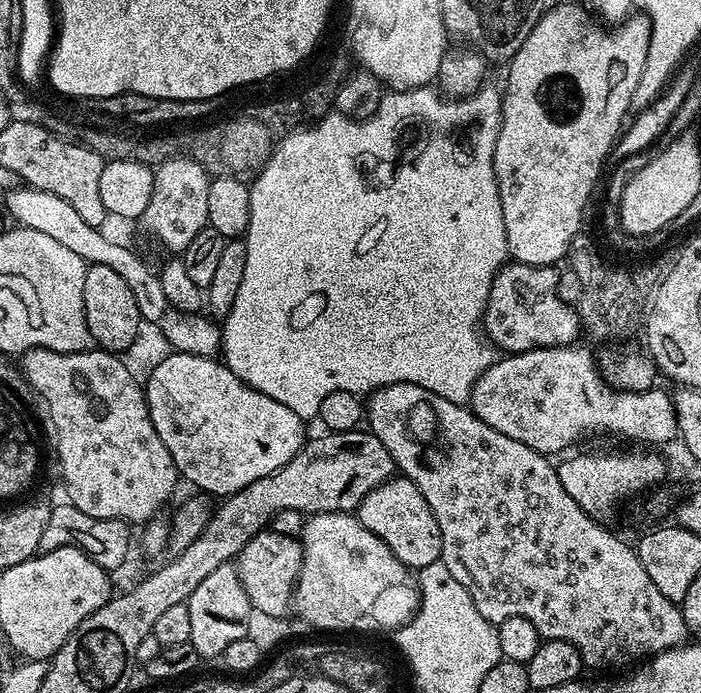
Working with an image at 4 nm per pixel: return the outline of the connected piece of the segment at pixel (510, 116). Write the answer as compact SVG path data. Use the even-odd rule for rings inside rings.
M583 3L560 4L557 8L549 7L541 16L539 22L530 30L526 42L511 58L508 68L508 85L503 85L502 122L498 142L494 146L494 174L498 182L498 194L502 198L502 218L506 222L506 242L508 243L508 255L515 263L529 264L535 268L547 268L556 266L563 261L571 246L572 239L582 232L580 223L584 220L584 207L596 188L596 179L600 176L604 164L609 159L609 152L616 144L622 129L625 127L624 115L632 108L634 90L642 78L642 70L646 66L646 58L650 50L650 38L652 37L652 24L647 15L633 14L627 20L617 23L615 26L605 26Z

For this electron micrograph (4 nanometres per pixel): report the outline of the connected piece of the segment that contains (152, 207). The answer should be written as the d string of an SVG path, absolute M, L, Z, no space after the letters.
M174 157L156 165L154 194L150 194L150 202L139 218L139 227L143 231L145 228L162 247L169 248L172 254L183 254L186 246L190 246L200 231L208 227L209 179L207 169L188 157Z

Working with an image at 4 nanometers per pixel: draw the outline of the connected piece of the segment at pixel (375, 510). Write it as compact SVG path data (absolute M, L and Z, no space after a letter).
M403 474L393 475L392 479L379 484L366 498L362 498L358 509L362 526L370 530L402 562L409 570L419 570L430 566L440 559L442 550L442 530L438 530L438 522L426 502L422 498L422 490L414 486L414 482Z

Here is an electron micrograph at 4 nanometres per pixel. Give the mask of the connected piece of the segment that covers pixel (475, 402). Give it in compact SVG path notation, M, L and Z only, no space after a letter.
M582 344L575 345L560 345L550 348L535 348L532 351L517 352L505 355L497 359L490 367L479 376L478 382L472 388L471 398L468 406L471 408L475 416L482 422L486 422L494 430L498 430L500 434L505 434L508 438L513 438L516 442L522 442L524 446L530 447L538 453L547 456L555 456L554 454L570 447L576 443L582 436L586 434L618 434L626 438L632 438L638 442L650 442L652 446L660 446L656 444L666 444L672 440L676 440L679 435L677 426L677 412L674 410L671 393L664 392L659 386L649 389L647 392L628 392L615 389L612 385L606 384L603 376L600 373L599 365L595 355L582 347Z

